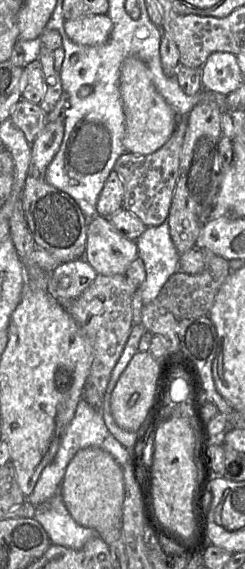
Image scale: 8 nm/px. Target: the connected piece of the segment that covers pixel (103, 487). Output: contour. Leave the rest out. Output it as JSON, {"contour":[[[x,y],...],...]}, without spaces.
{"contour":[[[93,446],[78,450],[65,469],[59,493],[78,524],[93,529],[108,546],[119,538],[122,528],[124,479],[122,467],[110,453]]]}

